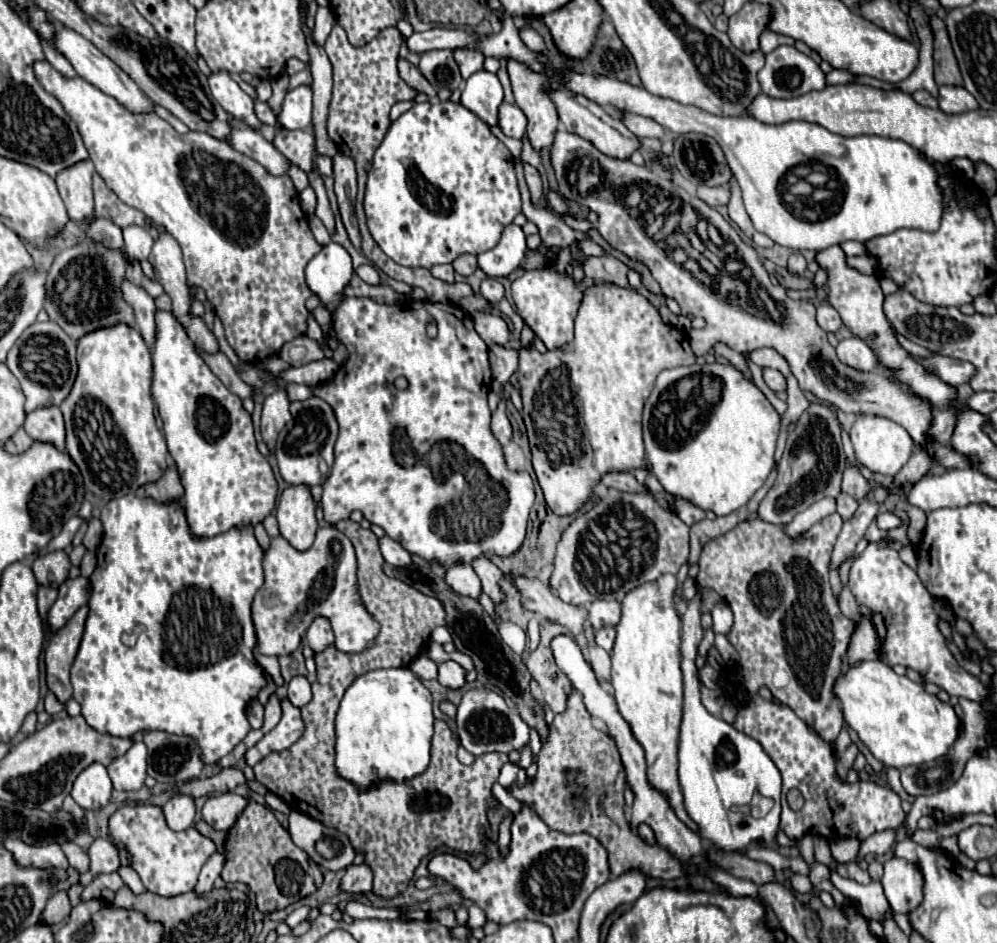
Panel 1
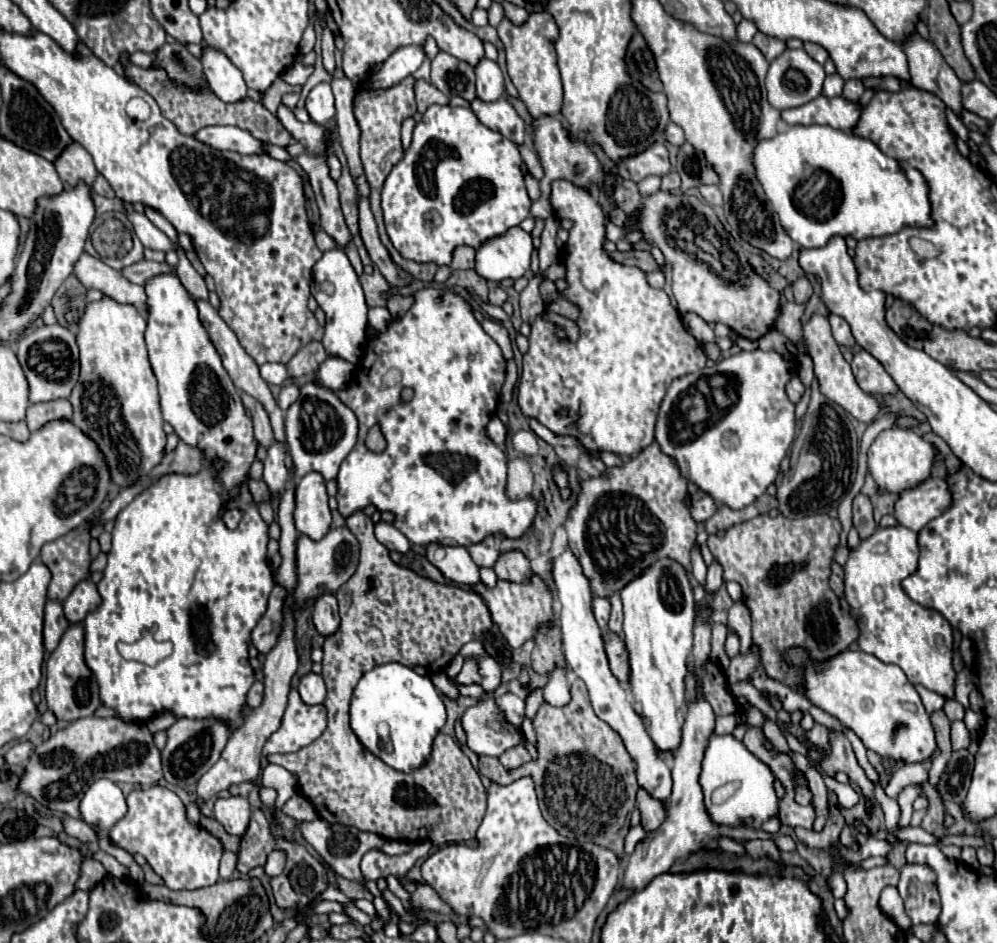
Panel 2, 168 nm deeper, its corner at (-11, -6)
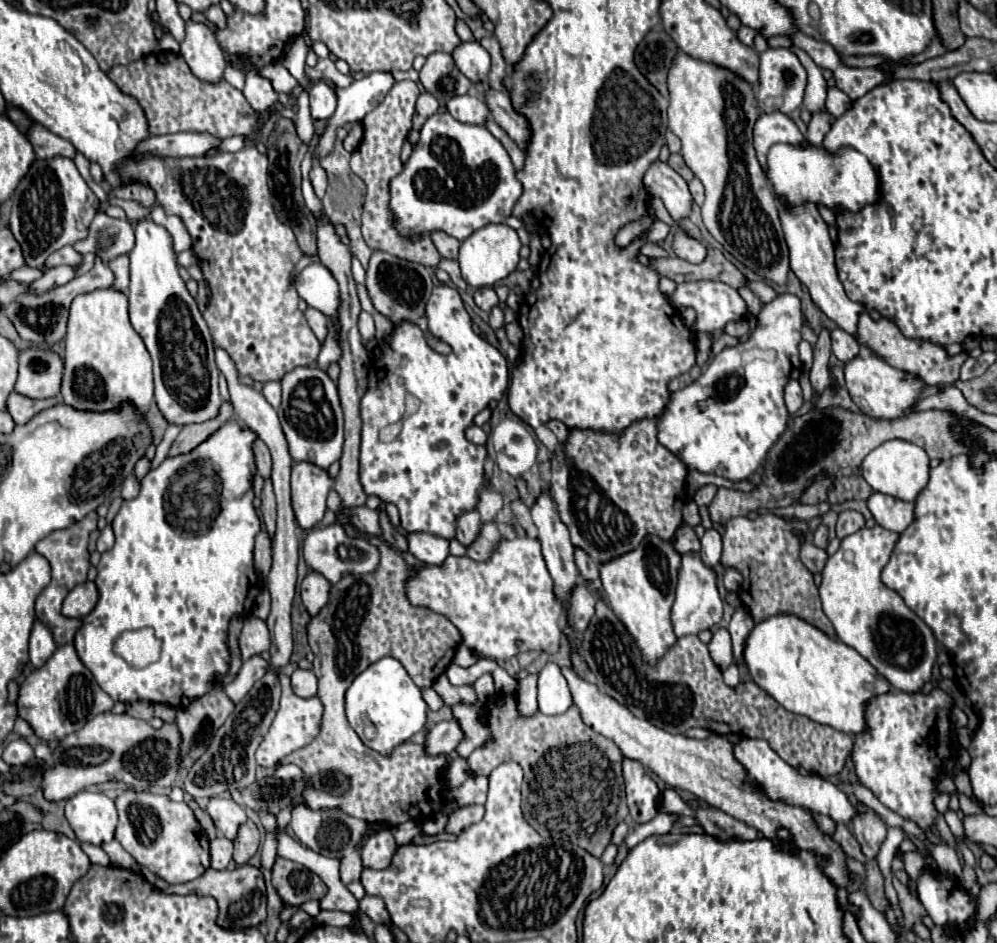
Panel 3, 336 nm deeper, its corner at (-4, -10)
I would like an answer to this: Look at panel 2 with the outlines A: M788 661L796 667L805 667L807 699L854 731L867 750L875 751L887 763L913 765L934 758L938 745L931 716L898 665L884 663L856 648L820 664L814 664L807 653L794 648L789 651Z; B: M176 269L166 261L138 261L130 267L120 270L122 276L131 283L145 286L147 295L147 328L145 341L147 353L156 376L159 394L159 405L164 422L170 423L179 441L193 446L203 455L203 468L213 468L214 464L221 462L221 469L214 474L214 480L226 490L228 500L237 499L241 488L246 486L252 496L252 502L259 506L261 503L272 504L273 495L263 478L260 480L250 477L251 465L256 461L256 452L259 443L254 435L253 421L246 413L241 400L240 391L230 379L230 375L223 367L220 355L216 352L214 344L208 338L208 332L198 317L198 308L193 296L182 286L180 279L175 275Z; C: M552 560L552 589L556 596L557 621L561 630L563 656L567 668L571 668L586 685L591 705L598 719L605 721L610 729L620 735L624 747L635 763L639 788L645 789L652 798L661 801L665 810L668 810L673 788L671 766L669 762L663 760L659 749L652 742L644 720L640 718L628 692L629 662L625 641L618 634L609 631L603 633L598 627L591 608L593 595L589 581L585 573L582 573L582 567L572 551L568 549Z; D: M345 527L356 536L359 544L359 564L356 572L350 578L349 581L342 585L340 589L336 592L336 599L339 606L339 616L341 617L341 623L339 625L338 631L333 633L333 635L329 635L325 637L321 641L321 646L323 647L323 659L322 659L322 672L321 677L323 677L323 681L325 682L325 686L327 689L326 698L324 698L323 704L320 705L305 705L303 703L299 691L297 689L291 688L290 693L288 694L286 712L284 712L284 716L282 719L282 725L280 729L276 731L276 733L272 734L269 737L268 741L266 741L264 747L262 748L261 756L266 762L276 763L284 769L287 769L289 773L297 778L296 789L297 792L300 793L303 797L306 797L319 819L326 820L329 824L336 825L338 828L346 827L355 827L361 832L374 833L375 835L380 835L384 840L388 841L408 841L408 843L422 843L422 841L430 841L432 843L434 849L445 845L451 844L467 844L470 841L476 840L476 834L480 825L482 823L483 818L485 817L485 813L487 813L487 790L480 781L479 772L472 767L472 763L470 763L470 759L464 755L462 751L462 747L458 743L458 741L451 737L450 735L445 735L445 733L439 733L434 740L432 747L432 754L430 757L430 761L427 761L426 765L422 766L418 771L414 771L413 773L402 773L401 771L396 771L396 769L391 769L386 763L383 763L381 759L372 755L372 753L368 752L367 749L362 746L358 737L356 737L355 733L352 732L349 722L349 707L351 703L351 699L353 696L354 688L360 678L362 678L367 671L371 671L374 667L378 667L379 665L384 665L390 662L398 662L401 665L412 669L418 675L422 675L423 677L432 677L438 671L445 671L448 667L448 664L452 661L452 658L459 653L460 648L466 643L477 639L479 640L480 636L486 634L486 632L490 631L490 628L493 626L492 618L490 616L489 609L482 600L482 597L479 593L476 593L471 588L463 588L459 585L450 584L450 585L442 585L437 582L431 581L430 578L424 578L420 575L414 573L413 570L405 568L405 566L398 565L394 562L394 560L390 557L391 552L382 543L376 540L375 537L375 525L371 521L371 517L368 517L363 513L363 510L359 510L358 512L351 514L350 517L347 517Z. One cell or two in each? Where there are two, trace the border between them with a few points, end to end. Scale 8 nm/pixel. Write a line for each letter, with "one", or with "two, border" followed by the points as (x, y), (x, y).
A: one
B: two, border (174, 274), (163, 273), (152, 276), (145, 285)
C: two, border (604, 633), (604, 652), (609, 670), (627, 687)
D: two, border (323, 704), (326, 712), (326, 726), (312, 742), (294, 752), (273, 753), (265, 760)

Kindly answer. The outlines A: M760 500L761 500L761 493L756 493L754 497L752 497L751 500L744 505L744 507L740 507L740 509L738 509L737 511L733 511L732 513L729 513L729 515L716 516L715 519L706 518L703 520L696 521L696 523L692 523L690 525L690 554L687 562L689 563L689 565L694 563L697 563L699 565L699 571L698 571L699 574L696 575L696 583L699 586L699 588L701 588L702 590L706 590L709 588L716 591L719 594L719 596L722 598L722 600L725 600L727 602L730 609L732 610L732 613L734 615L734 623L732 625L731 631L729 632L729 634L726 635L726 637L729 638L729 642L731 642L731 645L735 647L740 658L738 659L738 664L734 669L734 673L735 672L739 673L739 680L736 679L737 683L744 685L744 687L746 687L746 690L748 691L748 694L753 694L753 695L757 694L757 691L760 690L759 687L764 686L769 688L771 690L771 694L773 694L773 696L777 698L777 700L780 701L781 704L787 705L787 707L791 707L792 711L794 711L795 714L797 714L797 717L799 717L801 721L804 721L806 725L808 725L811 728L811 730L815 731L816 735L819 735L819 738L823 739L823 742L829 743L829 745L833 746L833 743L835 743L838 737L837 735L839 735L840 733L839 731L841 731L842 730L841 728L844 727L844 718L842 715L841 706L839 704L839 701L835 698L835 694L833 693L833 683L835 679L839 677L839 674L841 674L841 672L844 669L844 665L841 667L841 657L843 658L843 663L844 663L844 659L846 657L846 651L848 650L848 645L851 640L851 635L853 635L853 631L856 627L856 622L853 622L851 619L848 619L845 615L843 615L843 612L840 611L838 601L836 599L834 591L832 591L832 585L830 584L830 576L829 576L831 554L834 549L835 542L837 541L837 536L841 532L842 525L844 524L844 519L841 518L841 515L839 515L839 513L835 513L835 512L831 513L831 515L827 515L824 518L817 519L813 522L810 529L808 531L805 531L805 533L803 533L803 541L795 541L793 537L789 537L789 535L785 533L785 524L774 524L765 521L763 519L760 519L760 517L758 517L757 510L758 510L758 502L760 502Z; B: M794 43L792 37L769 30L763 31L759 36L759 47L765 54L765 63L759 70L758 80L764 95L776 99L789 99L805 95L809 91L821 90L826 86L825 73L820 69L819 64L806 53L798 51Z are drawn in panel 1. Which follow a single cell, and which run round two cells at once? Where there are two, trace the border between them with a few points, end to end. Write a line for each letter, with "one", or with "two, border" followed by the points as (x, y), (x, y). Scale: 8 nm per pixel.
A: two, border (756, 515), (741, 520), (723, 534), (711, 538), (702, 547), (697, 559), (698, 563)
B: two, border (793, 46), (790, 44), (780, 44), (765, 54)

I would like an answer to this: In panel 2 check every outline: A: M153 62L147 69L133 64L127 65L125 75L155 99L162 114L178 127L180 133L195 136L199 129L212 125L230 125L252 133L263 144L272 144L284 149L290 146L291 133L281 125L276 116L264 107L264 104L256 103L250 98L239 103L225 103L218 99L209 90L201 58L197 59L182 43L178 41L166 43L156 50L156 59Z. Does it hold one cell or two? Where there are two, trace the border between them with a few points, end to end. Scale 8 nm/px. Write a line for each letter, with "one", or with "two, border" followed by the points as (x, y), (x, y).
A: two, border (150, 68), (160, 68), (170, 80), (193, 92), (199, 93), (208, 90)

